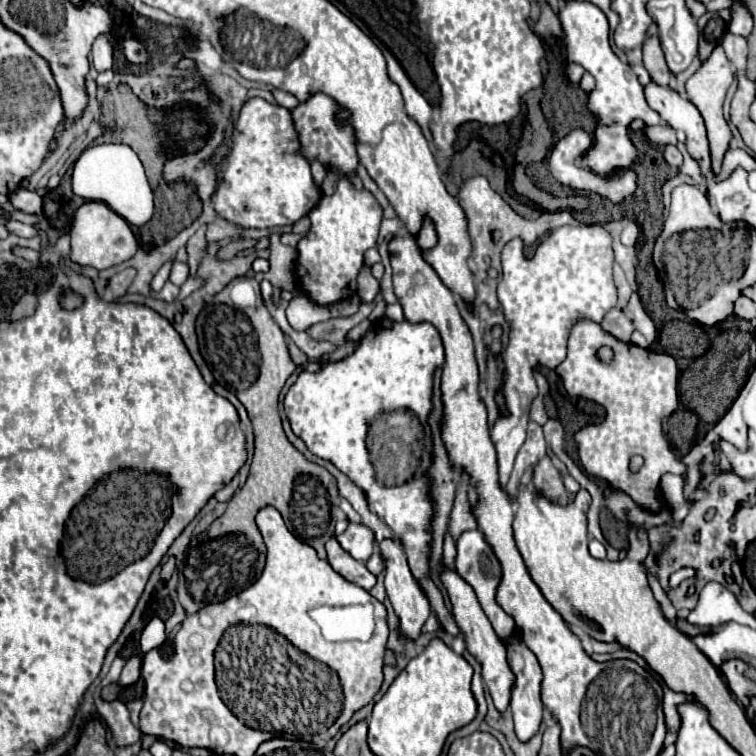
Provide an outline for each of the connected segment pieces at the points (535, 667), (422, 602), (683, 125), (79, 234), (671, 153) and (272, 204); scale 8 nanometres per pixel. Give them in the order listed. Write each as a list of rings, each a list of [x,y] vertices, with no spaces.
[[[509,636],[503,642],[505,642],[505,648],[507,648],[509,668],[515,674],[509,708],[511,708],[513,720],[515,720],[515,734],[525,742],[533,734],[537,734],[539,724],[543,720],[543,702],[541,702],[541,688],[539,688],[541,686],[541,668],[539,668],[537,656],[533,656],[533,652],[527,648],[527,644],[519,636]]]
[[[385,538],[377,546],[381,550],[381,558],[385,560],[385,588],[387,588],[389,600],[391,600],[391,604],[393,604],[397,616],[399,616],[399,626],[401,626],[403,634],[407,634],[409,638],[415,640],[415,638],[419,638],[421,626],[423,626],[423,622],[427,620],[427,616],[431,612],[427,594],[423,592],[419,582],[413,578],[409,562],[407,562],[407,554],[405,554],[405,550],[401,548],[401,544],[397,540]]]
[[[655,82],[645,86],[645,98],[647,98],[647,104],[655,112],[659,112],[659,116],[671,128],[685,132],[687,150],[691,152],[693,158],[699,160],[703,174],[709,180],[719,180],[719,174],[715,174],[711,170],[711,158],[709,158],[705,126],[703,126],[703,118],[697,112],[697,108],[689,100],[683,100],[675,90],[657,86]]]
[[[87,202],[75,212],[71,226],[71,254],[69,254],[71,262],[103,270],[123,260],[129,260],[135,252],[137,252],[137,240],[129,224],[117,212],[113,212],[101,202]]]
[[[667,146],[665,148],[665,160],[667,160],[669,166],[675,166],[675,168],[679,168],[683,164],[683,156],[675,146]]]
[[[251,98],[243,104],[221,168],[223,174],[217,180],[213,208],[219,216],[241,228],[295,224],[321,198],[321,192],[313,184],[309,162],[299,154],[289,110],[263,98]]]

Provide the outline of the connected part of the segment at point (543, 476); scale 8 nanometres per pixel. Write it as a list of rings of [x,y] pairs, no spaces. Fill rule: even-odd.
[[[545,456],[541,458],[535,468],[533,468],[533,486],[535,490],[539,490],[545,498],[549,498],[555,504],[567,504],[567,490],[563,486],[561,474],[559,470],[553,466],[551,458]]]

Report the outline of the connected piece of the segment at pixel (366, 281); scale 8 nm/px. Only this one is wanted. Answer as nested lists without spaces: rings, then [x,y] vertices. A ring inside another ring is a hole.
[[[363,266],[359,272],[359,288],[357,288],[357,296],[361,298],[361,302],[369,304],[375,300],[375,296],[379,294],[379,282],[371,276],[369,266]]]

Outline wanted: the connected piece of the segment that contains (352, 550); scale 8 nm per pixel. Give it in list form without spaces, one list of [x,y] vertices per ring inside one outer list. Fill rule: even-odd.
[[[349,524],[349,528],[343,534],[337,534],[335,538],[341,544],[341,548],[359,562],[367,562],[369,556],[373,554],[375,536],[363,524]]]

